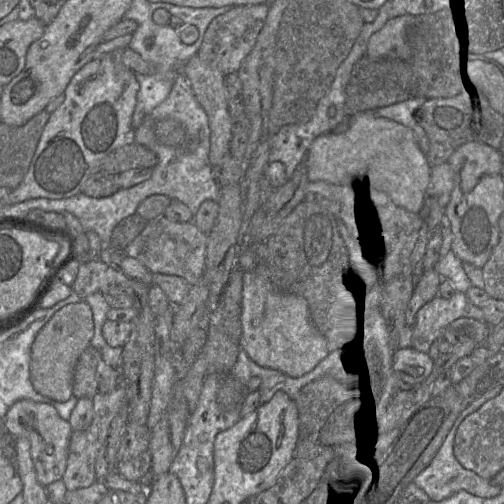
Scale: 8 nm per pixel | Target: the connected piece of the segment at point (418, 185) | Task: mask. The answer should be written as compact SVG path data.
M358 112L347 120L348 128L343 133L326 133L311 143L303 161L309 182L324 181L348 188L374 189L406 210L419 213L430 183L431 166L413 132L395 121L375 116L374 112Z

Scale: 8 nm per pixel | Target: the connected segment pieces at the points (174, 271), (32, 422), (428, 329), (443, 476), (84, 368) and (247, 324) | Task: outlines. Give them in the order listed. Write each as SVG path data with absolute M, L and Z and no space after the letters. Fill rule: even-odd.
M160 216L147 222L145 228L124 249L124 252L138 260L151 274L178 276L192 287L203 277L206 242L207 235L201 232L192 221L180 223Z
M19 400L9 408L2 423L5 431L14 438L25 437L29 440L37 480L43 487L62 480L73 430L69 422L63 420L54 407L32 400Z
M457 291L451 298L443 298L437 295L418 310L414 325L402 328L398 338L398 348L414 348L428 353L433 341L444 338L443 332L446 326L460 317L484 320L484 313L480 307L468 299L464 292Z
M453 425L433 460L414 478L413 482L434 501L444 500L460 490L466 490L485 498L497 496L501 492L501 485L493 485L490 479L483 478L476 472L465 468L455 457L454 440L458 427L459 425Z
M88 346L80 355L73 375L72 392L77 399L92 399L98 393L97 365L103 361L99 350Z
M254 270L243 273L240 349L260 367L299 378L313 370L329 353L326 341L315 327L306 301L278 291Z

